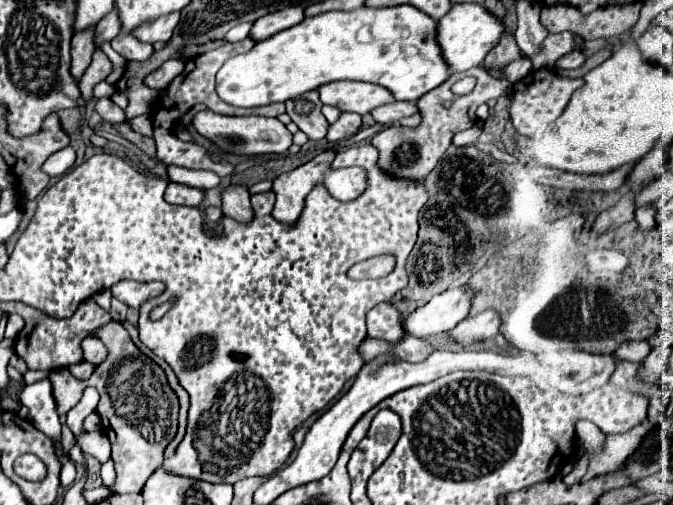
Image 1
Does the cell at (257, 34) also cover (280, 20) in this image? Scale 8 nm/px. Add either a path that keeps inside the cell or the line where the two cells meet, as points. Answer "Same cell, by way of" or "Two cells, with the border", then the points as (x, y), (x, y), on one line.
Same cell, by way of (264, 23)

